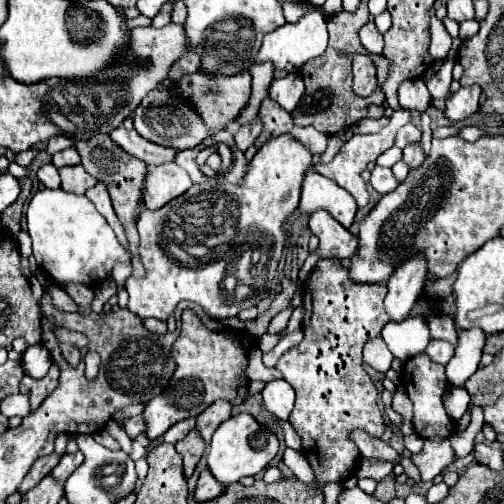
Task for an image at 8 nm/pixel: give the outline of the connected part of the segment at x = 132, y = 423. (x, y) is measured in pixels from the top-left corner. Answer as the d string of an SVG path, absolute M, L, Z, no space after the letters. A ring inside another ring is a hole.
M134 415L134 417L128 417L128 419L122 419L122 427L130 435L130 439L134 439L136 435L144 433L144 417Z

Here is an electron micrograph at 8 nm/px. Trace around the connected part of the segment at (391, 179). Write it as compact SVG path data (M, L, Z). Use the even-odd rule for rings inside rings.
M378 165L372 169L372 177L370 177L370 183L372 183L372 187L374 187L378 193L382 193L382 195L386 195L386 193L394 191L394 189L400 185L400 181L394 177L392 169L386 169L386 167L378 167Z

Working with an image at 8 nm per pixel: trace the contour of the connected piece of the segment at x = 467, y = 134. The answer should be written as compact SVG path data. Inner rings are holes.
M464 127L464 129L460 129L458 135L460 135L464 141L476 141L478 137L488 135L488 133L500 133L500 131L480 131L480 129L476 129L476 127Z

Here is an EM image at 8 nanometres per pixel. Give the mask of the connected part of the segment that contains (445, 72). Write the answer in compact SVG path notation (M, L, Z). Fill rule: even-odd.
M452 59L444 61L444 65L440 67L440 71L426 81L426 87L428 87L428 91L430 91L430 95L432 95L434 101L446 101L450 97L452 67L454 67L454 61Z

